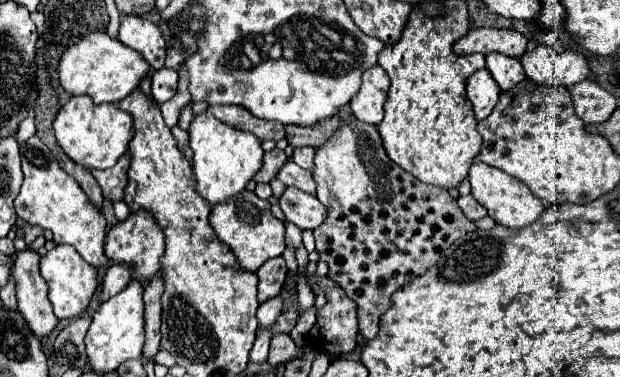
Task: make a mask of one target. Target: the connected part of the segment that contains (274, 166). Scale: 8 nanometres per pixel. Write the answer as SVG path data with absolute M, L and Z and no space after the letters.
M273 148L271 152L265 152L263 156L263 166L261 170L253 176L253 180L259 184L259 182L271 182L275 178L275 174L283 168L283 164L287 162L285 158L285 152L279 150L279 148Z

